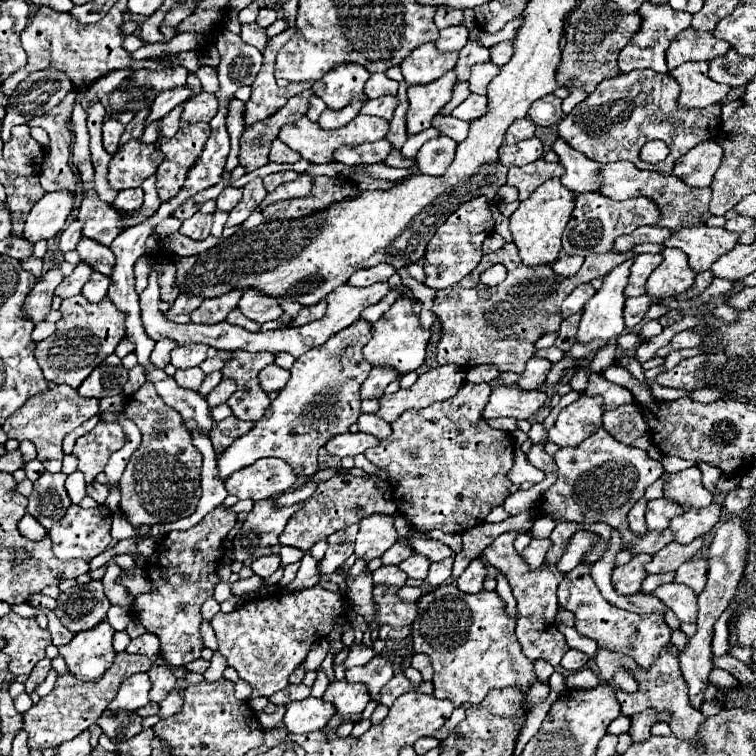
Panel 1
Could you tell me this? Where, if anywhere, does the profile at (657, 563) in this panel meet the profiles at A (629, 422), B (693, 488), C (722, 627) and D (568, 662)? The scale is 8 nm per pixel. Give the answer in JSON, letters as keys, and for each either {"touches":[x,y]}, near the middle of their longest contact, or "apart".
{"A":"apart","B":"apart","C":"apart","D":"apart"}

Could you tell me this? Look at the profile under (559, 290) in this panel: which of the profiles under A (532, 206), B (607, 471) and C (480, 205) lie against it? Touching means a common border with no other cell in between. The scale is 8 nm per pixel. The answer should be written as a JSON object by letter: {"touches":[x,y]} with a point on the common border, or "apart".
{"A":{"touches":[522,260]},"B":"apart","C":{"touches":[462,278]}}

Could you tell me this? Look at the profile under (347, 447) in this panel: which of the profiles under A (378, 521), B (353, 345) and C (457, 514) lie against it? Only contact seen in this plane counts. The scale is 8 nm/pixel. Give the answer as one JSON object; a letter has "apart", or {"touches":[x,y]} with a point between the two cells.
{"A":"apart","B":{"touches":[335,435]},"C":{"touches":[371,447]}}

